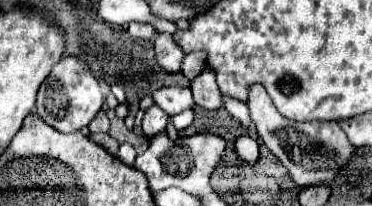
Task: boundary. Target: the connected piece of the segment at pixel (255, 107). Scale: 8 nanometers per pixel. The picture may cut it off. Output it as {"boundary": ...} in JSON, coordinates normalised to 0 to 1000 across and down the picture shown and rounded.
{"boundary":[[[694,403],[672,413],[661,510],[672,529],[677,597],[694,617],[688,636],[699,675],[753,772],[753,791],[774,820],[774,840],[790,859],[796,898],[806,908],[876,888],[909,840],[909,820],[925,791],[935,791],[957,752],[957,723],[946,714],[930,646],[914,626],[903,587],[828,587],[828,597],[780,587],[737,529],[715,432]]]}

